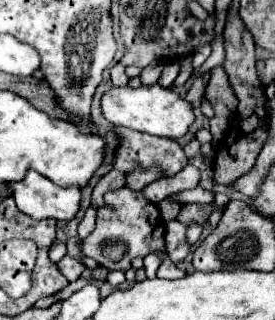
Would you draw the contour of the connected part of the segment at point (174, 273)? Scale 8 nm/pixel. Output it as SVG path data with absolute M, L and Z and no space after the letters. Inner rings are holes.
M163 257L159 269L157 269L157 277L161 279L179 279L185 277L185 271L181 271L169 257Z

